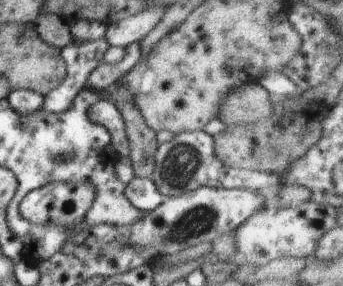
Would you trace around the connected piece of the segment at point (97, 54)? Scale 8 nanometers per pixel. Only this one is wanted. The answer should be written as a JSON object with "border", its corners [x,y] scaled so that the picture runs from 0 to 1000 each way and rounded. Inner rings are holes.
{"border":[[[306,129],[277,143],[216,140],[184,164],[175,189],[192,220],[192,276],[137,325],[120,374],[157,395],[187,388],[248,304],[265,255],[300,220],[318,164]]]}

